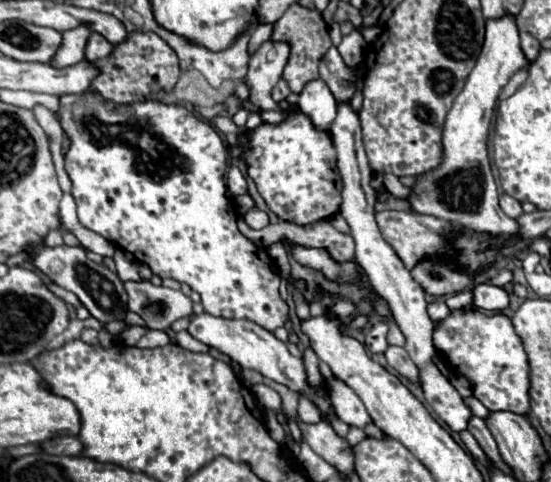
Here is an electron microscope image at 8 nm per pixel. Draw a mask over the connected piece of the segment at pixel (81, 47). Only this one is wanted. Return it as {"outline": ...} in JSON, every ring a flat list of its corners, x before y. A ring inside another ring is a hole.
{"outline":[[79,24,71,30,63,32,65,42,61,44,61,50,57,50,57,58,53,58,53,66,71,66,85,58,85,44,91,36,89,24]]}

